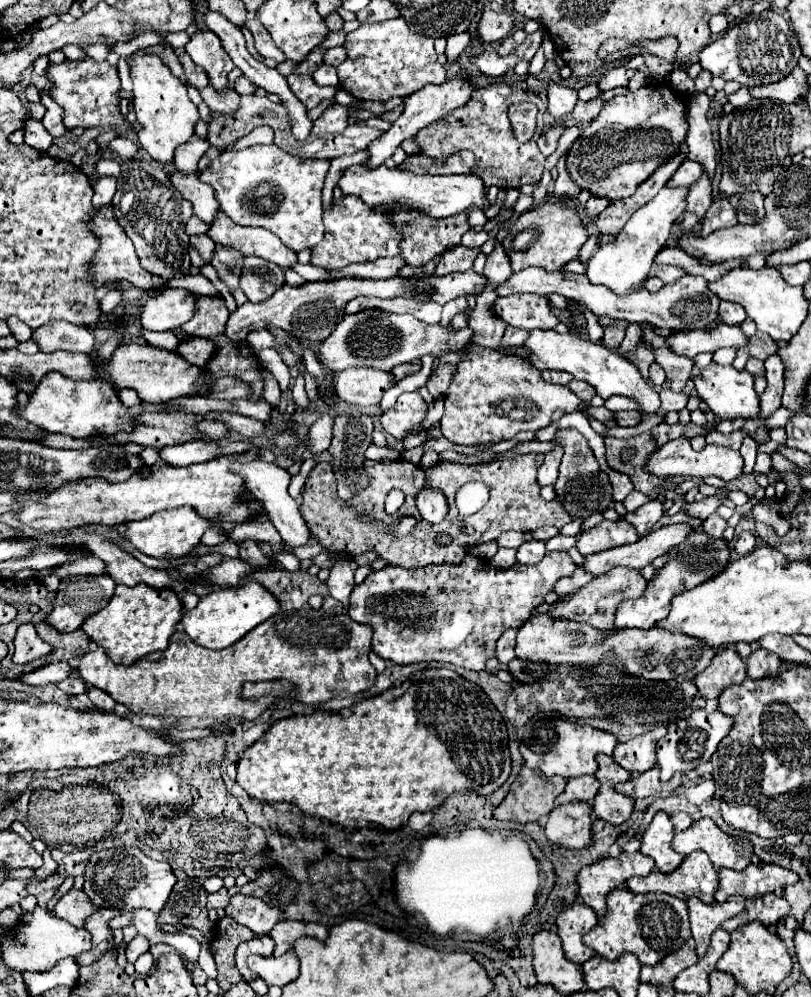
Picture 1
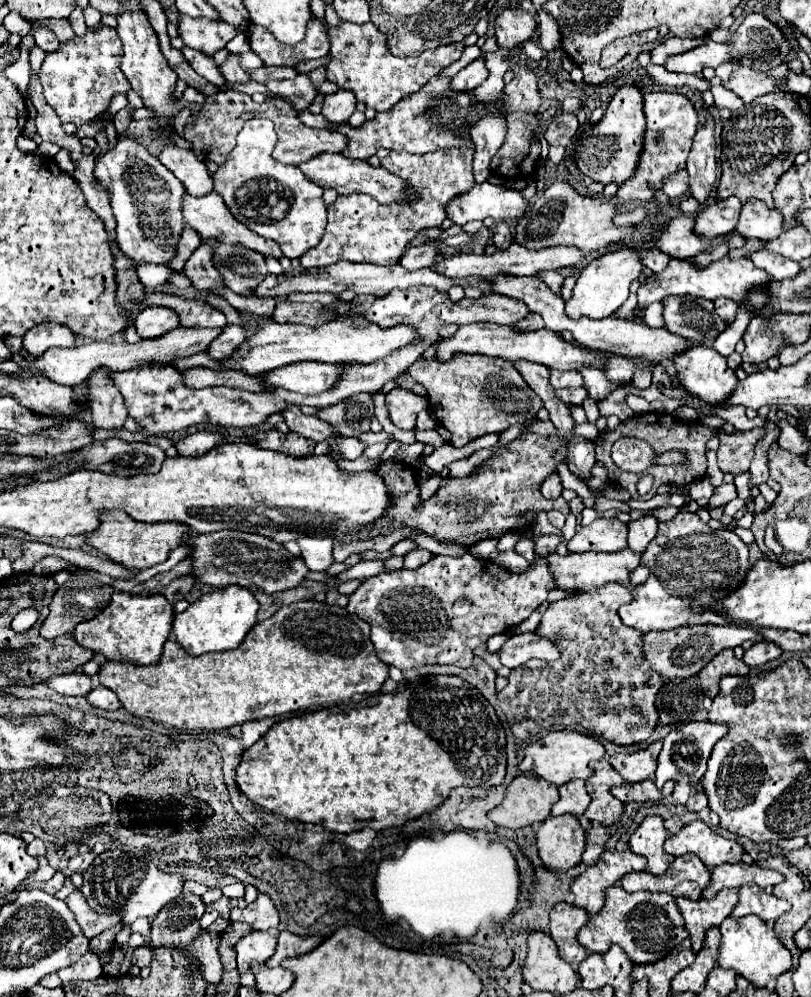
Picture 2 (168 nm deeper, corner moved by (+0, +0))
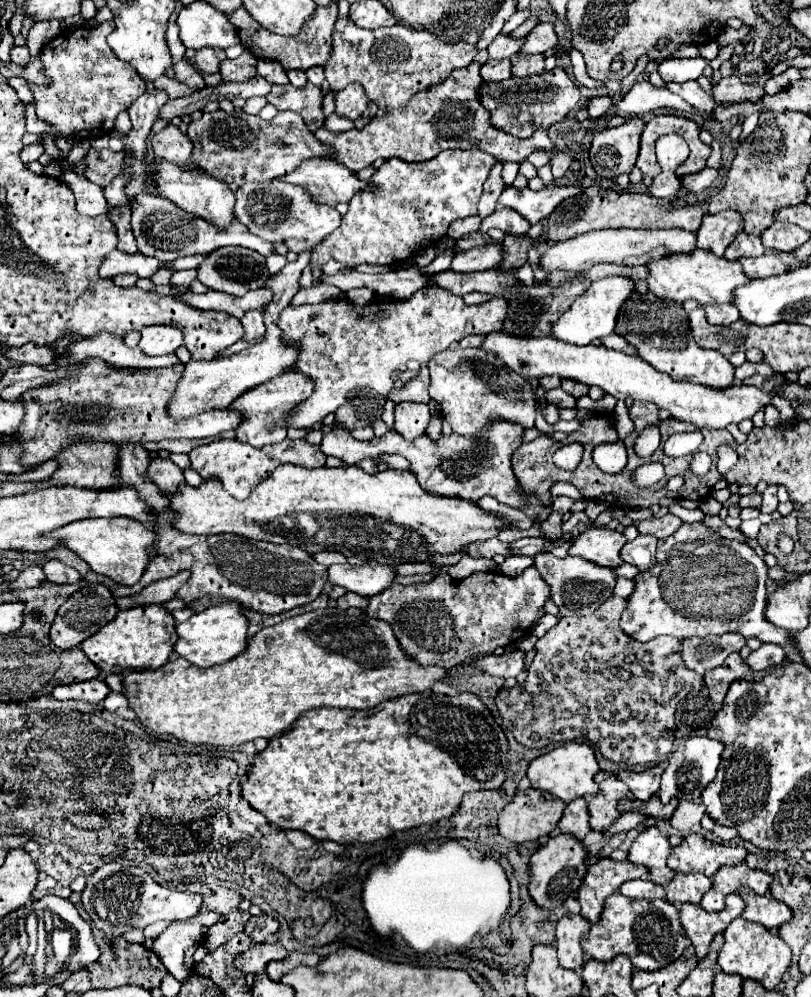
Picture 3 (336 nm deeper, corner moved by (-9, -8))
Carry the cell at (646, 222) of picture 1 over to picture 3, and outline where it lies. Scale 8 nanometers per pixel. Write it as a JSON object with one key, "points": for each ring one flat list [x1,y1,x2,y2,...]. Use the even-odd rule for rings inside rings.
{"points":[[610,276,610,278,592,282,590,288,580,298,576,298,576,302,570,306,570,310,564,312,558,318,558,322,552,326,552,336,566,344,586,346,596,338,604,338,608,334,612,334,616,328,616,316,620,312,620,306,630,296,632,290,634,290,634,282,630,278]]}

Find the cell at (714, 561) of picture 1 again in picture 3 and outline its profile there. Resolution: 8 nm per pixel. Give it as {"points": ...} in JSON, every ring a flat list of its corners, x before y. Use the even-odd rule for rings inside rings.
{"points":[[682,524,672,536,658,540,656,564,648,572,640,572,634,578,634,592,628,596,628,606,622,614,620,628,624,634,638,642,648,642,660,634,686,640,692,636,726,634,738,632,744,638,758,638,760,642,772,642,780,646,794,646,792,638,784,628,776,628,764,620,766,608,766,578,768,566,748,546,736,540,726,540,704,528,704,524]]}

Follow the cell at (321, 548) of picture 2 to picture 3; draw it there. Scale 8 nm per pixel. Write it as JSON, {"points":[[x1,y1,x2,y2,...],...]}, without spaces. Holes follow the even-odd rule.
{"points":[[334,564,328,568,328,576,332,584,344,586,350,592,362,596,376,596,376,592,384,592,384,588,394,584,396,570,386,564]]}

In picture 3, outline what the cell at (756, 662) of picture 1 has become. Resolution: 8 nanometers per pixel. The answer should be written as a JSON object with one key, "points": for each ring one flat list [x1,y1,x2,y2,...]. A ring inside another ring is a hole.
{"points":[[762,644,756,652,752,652,746,662,752,670,766,670,776,664,782,664,786,658,784,650,778,644]]}

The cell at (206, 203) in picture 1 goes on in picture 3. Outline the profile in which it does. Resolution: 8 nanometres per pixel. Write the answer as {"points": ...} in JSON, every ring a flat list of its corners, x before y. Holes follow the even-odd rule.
{"points":[[168,124,164,130,152,136,152,150,154,150,154,156,164,158,168,162,182,164,182,166,194,166,192,142,174,124]]}

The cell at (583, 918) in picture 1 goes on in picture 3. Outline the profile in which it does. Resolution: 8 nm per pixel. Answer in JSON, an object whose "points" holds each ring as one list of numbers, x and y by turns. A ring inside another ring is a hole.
{"points":[[564,916,558,922,556,928,556,940,554,946,558,950,558,960,562,968,568,970,580,970,584,964,584,952,582,952,582,936,588,932,590,924,582,916]]}

